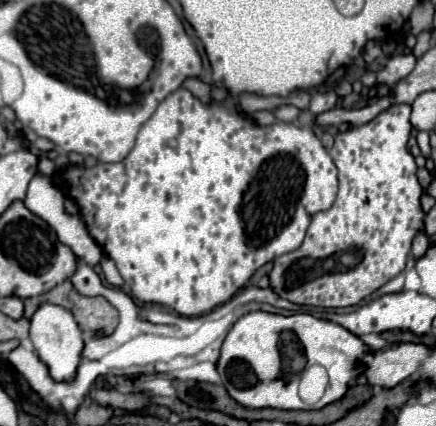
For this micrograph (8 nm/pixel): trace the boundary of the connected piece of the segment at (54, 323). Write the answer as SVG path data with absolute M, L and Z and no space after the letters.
M42 304L32 316L30 340L38 358L48 366L48 372L52 374L52 378L56 378L56 382L68 382L68 378L76 376L84 340L80 328L76 326L76 320L72 318L72 314L68 314L68 310L56 304Z

